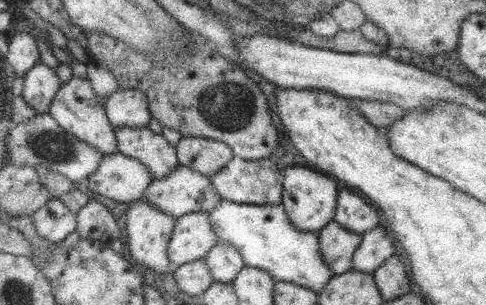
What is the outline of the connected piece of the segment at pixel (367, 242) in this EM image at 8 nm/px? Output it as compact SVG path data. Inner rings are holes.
M381 225L366 231L361 244L353 254L353 269L363 273L373 273L386 259L395 253L395 245L391 235Z

